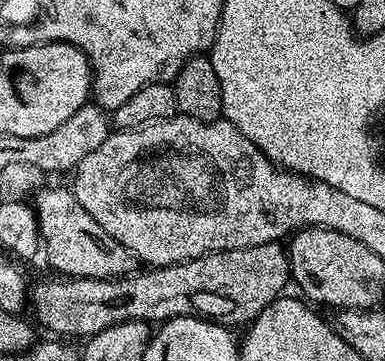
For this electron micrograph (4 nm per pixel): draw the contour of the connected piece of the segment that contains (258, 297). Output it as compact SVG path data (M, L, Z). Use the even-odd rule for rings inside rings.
M277 242L209 252L197 259L149 271L152 272L111 280L52 277L56 279L31 288L30 307L56 337L91 337L115 323L127 321L160 323L189 314L191 305L197 314L208 319L246 323L279 298L284 285L290 281L287 252Z

